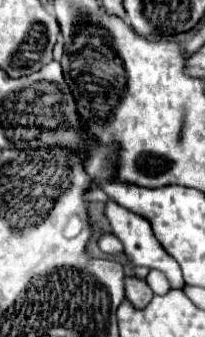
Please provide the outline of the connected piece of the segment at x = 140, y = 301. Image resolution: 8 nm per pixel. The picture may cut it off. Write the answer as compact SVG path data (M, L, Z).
M125 277L125 297L137 307L143 309L149 305L149 301L153 299L153 291L149 289L149 285L143 279L133 279L133 277Z

